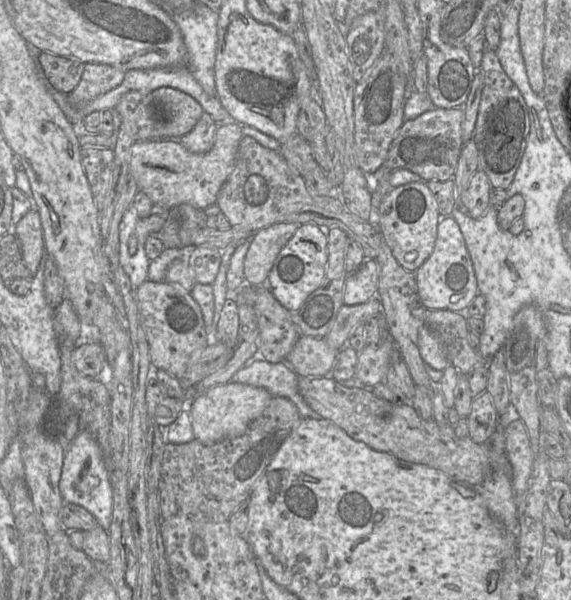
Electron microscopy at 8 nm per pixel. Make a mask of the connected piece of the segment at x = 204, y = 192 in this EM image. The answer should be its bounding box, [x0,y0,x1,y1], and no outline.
[129,124,242,210]

